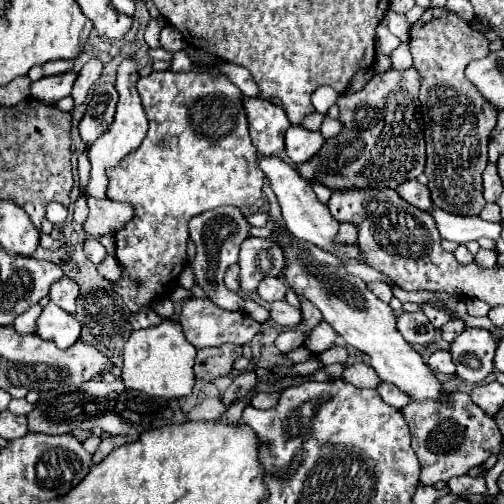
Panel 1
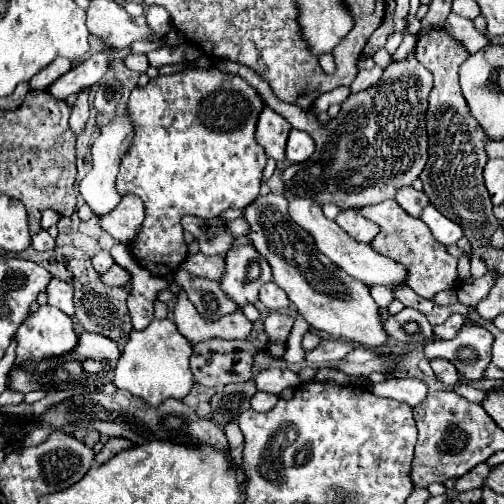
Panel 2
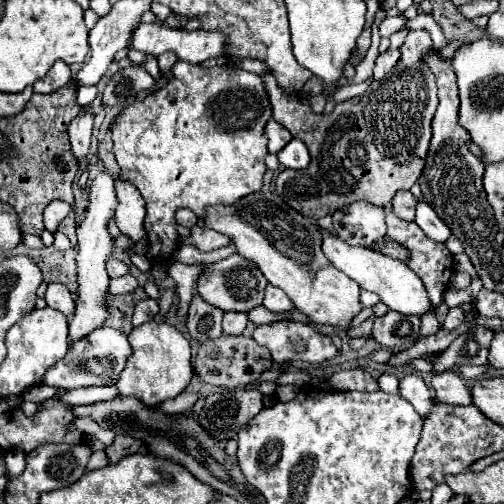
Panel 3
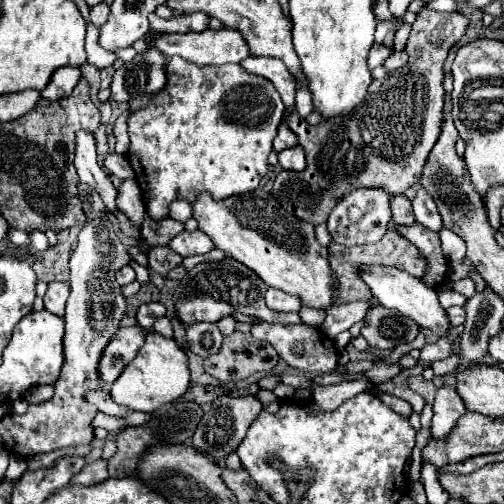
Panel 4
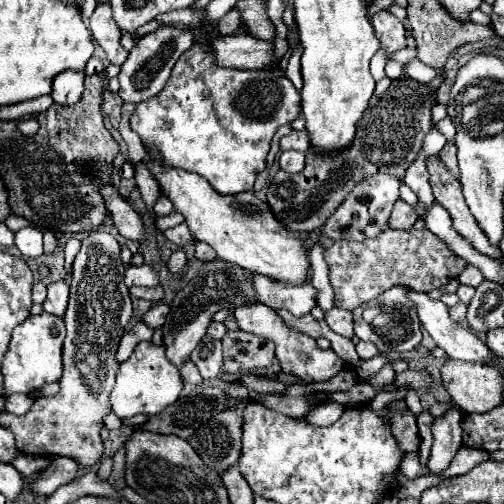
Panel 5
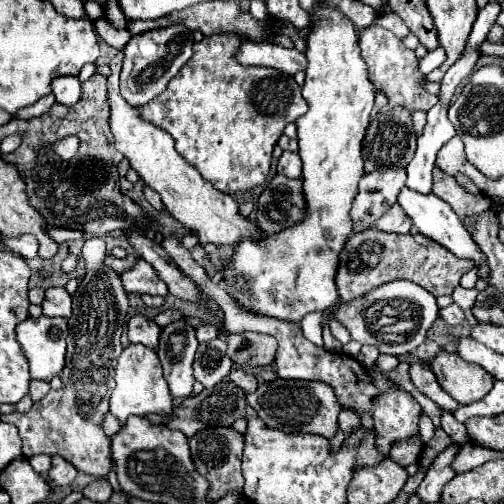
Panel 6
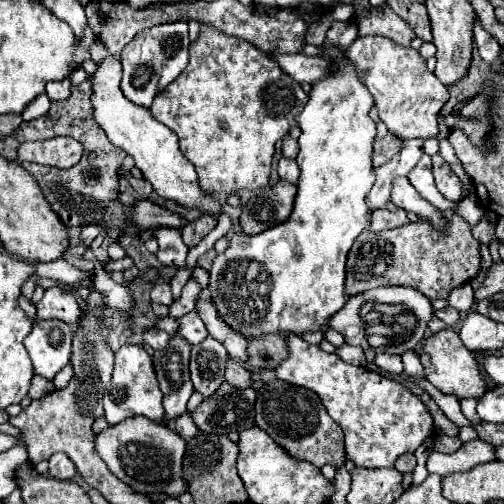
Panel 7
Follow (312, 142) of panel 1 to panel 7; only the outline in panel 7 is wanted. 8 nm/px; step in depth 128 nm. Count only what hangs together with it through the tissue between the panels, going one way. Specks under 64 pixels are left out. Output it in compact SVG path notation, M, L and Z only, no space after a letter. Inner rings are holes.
M282 158L278 162L278 174L280 174L282 180L288 180L292 184L298 184L298 164L296 164L296 160Z

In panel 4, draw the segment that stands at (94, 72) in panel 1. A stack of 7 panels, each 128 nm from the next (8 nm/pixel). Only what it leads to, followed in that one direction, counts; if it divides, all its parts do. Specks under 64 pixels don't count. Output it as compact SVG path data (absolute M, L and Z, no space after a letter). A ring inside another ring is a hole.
M78 132L76 134L76 160L74 160L74 166L78 170L80 182L86 188L98 192L98 196L102 198L108 212L118 214L116 188L114 188L110 176L102 170L102 166L96 160L96 144L94 144L94 138L88 132Z

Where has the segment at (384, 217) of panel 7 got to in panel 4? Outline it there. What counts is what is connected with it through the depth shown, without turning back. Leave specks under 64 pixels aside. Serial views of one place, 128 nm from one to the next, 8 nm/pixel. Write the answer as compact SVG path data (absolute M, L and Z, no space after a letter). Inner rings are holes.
M392 196L392 222L398 226L410 226L414 224L414 214L412 214L412 204L406 196Z

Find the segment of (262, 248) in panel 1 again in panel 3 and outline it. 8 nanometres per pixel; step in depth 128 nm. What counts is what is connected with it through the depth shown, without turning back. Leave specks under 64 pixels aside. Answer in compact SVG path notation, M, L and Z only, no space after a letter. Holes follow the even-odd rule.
M232 254L226 260L214 262L204 266L198 284L196 284L196 294L210 306L222 310L222 312L250 312L256 306L262 306L264 300L264 288L266 280L262 272L250 262L244 260L240 254Z

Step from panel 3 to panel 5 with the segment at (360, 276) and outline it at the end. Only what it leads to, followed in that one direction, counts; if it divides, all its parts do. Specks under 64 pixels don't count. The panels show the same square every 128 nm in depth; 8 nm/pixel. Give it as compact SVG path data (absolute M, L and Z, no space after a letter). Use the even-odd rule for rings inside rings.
M416 290L410 292L410 298L418 308L422 326L432 336L432 340L446 350L450 358L496 366L494 352L468 328L456 324L448 316L448 308L440 300L430 300L424 292Z

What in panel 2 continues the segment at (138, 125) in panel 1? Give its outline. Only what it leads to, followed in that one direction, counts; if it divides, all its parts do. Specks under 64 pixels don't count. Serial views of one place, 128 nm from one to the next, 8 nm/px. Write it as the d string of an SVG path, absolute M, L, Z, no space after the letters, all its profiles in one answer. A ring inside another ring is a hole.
M122 112L122 114L118 114L118 116L114 118L112 124L104 126L104 128L100 130L98 138L96 138L94 144L92 144L92 170L90 170L90 172L84 176L84 180L78 184L78 190L80 190L82 198L84 198L84 202L92 208L92 212L94 212L96 216L104 216L104 214L112 212L112 210L120 204L120 200L122 200L122 196L120 196L118 190L116 190L114 180L116 180L116 174L118 174L120 158L122 158L124 150L128 150L130 140L132 140L132 122L128 120L126 112Z

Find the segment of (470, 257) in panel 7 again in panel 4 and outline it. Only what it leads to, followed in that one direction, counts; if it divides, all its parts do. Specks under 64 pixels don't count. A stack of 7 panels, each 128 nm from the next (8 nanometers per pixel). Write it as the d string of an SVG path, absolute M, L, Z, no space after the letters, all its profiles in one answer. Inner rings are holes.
M392 228L376 244L364 244L364 246L348 248L348 246L340 246L340 244L332 242L328 246L328 262L330 262L330 268L332 268L334 278L336 278L336 290L334 290L334 304L336 306L338 304L356 302L356 300L362 300L362 302L370 302L372 300L372 292L370 292L368 284L360 276L360 270L366 268L366 266L392 266L392 268L404 270L410 276L416 276L420 280L424 278L424 274L428 270L426 256L412 242L408 242L398 230L392 230Z

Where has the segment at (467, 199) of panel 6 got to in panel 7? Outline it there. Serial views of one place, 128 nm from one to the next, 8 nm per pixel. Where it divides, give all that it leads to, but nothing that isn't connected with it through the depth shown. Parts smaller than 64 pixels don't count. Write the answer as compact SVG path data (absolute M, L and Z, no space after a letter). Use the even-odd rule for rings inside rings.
M432 156L432 172L436 178L436 186L448 200L460 200L462 196L462 182L450 168L450 164L442 156Z

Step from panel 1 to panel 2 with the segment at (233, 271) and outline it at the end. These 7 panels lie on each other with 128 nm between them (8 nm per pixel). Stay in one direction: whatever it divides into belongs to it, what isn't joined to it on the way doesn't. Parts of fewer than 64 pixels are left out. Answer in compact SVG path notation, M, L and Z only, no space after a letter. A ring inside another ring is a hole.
M202 252L188 256L182 264L182 270L190 272L196 278L208 278L208 280L218 280L220 272L224 270L224 258L222 256L206 256Z

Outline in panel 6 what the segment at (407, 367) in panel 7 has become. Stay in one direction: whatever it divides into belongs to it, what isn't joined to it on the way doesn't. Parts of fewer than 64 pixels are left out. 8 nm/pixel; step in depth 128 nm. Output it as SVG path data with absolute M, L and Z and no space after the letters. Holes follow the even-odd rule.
M414 362L410 364L410 380L412 384L422 392L426 394L428 398L432 398L442 410L450 410L454 412L456 408L460 408L462 404L458 404L454 398L450 398L436 382L436 376L432 374L428 362Z

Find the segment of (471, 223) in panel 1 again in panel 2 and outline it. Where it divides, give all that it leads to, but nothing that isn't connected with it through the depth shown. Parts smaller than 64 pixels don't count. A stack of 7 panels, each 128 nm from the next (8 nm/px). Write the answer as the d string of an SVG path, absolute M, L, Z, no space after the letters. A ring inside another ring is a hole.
M428 204L422 210L420 220L430 228L430 232L434 234L434 238L442 244L456 244L462 238L462 232L458 228L458 224L454 224L452 220L444 218L440 212L436 212L436 208L432 204Z

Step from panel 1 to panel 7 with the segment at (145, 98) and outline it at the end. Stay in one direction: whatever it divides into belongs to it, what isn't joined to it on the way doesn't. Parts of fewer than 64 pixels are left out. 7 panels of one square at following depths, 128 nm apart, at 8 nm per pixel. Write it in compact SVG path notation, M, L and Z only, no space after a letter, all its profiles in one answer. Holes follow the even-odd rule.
M202 24L198 40L190 44L188 68L172 84L168 84L160 96L156 96L150 112L156 120L164 122L178 134L180 150L194 164L204 192L234 194L238 190L268 186L274 144L288 136L290 128L298 126L296 118L304 110L306 102L308 94L300 84L296 84L296 80L282 72L272 56L256 46L234 40L234 36L224 36L220 30Z

